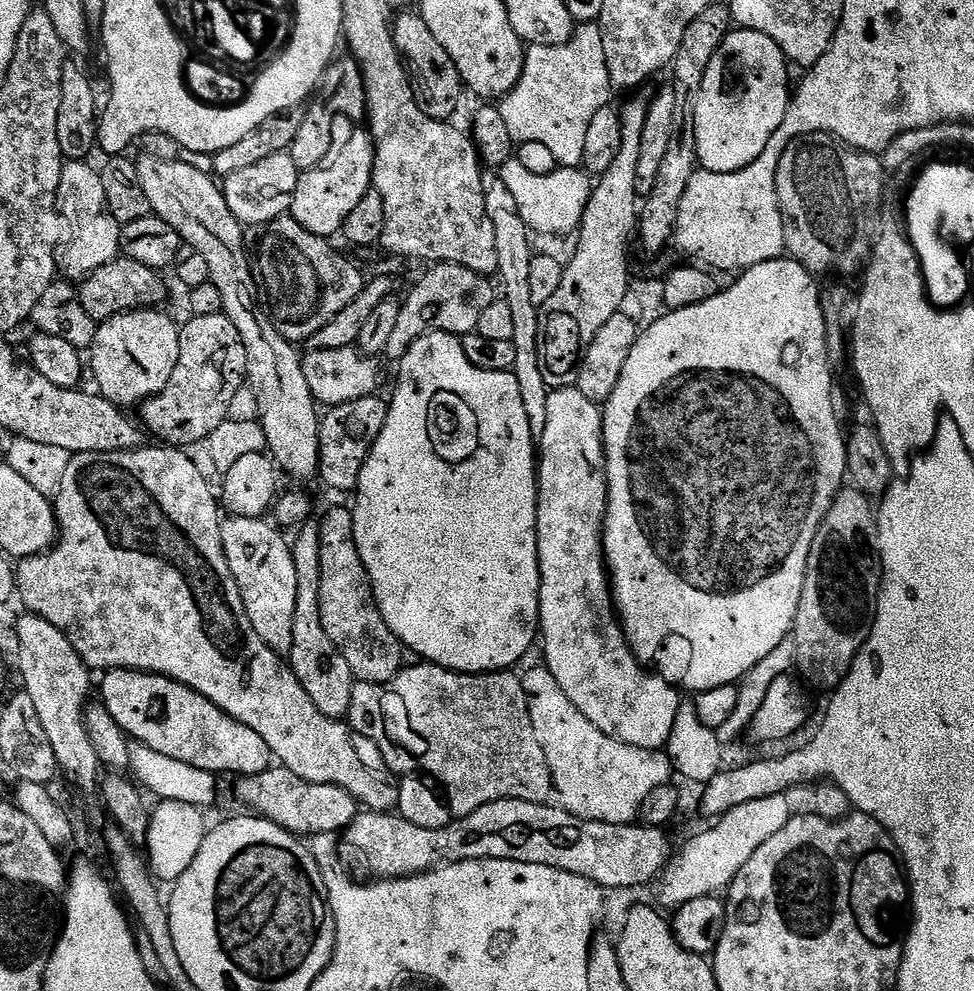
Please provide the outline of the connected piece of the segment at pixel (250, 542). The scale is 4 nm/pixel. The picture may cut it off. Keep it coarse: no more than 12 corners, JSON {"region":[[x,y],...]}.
{"region":[[229,515],[226,560],[252,625],[291,653],[298,570],[289,537]]}

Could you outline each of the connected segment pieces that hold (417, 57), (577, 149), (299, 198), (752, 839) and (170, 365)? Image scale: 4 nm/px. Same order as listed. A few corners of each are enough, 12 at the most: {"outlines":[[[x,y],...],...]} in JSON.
{"outlines":[[[395,17],[420,109],[451,121],[466,92],[424,17]],[[599,31],[536,42],[498,107],[513,139],[579,169],[613,103]],[[354,133],[301,175],[291,219],[332,238],[374,188],[376,141]],[[783,795],[746,802],[666,869],[669,902],[723,893],[793,815]],[[164,310],[101,323],[90,349],[99,395],[139,406],[178,366]]]}

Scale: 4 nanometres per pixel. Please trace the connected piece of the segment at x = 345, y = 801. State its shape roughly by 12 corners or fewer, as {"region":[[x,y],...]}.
{"region":[[283,766],[239,781],[253,813],[300,838],[340,834],[358,805],[344,788]]}

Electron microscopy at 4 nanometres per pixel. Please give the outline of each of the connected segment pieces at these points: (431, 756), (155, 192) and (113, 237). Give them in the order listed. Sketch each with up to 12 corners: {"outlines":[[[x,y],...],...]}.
{"outlines":[[[427,662],[357,683],[376,724],[444,784],[453,817],[549,803],[551,766],[512,670]],[[183,159],[136,164],[152,212],[206,258],[246,346],[267,451],[320,471],[322,416],[297,345],[258,299],[245,229]],[[65,163],[58,208],[72,241],[58,268],[83,281],[122,252],[104,177]]]}

